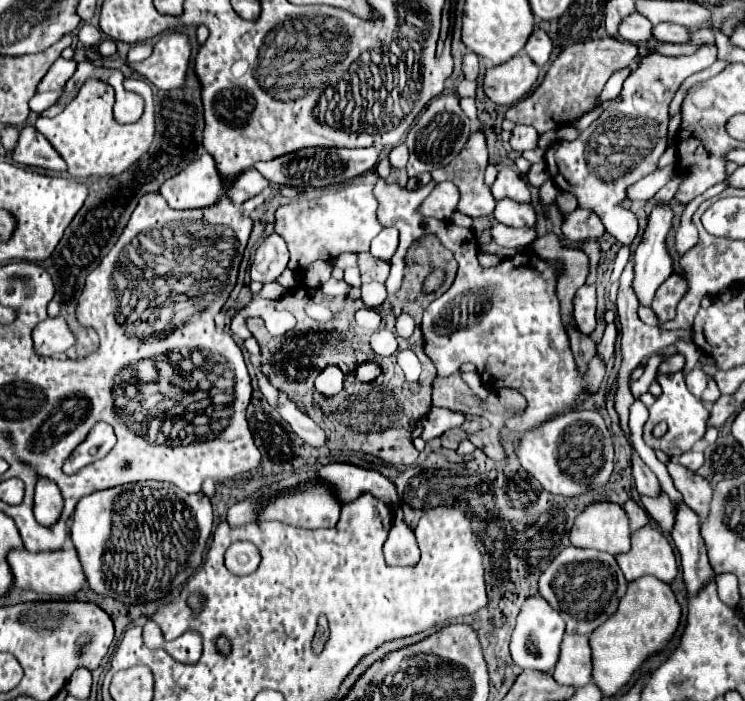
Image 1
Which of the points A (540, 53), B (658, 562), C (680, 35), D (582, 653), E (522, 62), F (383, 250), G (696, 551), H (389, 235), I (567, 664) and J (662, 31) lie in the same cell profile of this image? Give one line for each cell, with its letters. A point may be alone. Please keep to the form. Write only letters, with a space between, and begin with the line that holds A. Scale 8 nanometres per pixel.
A
B
C J
D I
E
F H
G

